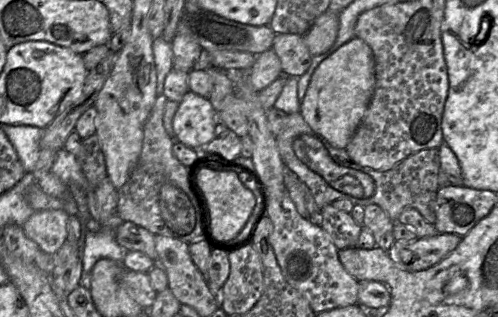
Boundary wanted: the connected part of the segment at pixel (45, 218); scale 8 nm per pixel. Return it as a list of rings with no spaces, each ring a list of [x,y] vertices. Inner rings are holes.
[[[64,209],[35,211],[22,227],[43,252],[54,255],[66,241],[69,217]]]

